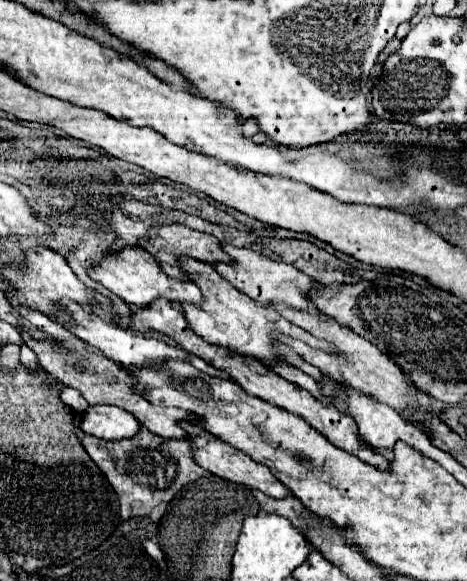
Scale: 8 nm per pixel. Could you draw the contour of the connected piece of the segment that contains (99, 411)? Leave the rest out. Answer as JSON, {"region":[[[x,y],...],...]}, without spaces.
{"region":[[[90,405],[84,411],[80,429],[88,435],[100,439],[124,439],[138,433],[140,423],[136,423],[134,415],[112,405]]]}

